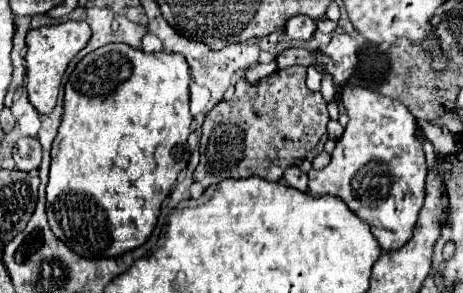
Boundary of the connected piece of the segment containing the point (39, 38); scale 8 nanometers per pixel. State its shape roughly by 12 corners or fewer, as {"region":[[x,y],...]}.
{"region":[[85,22],[27,34],[27,96],[55,108],[63,74],[89,42]]}

